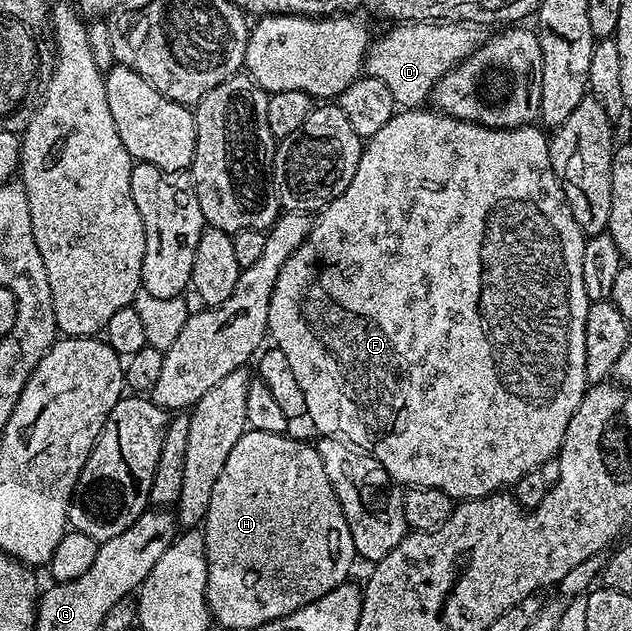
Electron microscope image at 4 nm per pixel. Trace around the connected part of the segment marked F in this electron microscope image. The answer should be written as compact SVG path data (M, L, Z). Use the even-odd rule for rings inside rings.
M430 107L395 112L394 117L388 119L388 123L384 123L384 127L380 127L380 131L376 131L376 135L372 135L363 144L360 163L356 167L356 175L352 175L352 183L348 183L348 187L344 187L341 195L328 202L325 209L317 214L304 244L280 269L276 287L270 296L268 337L273 348L284 351L288 363L292 366L292 372L295 373L300 388L304 391L306 417L314 424L315 434L323 437L339 437L341 441L355 445L357 449L365 449L382 464L391 482L399 481L402 487L439 489L458 503L468 501L471 497L487 497L499 491L509 490L521 477L528 475L528 471L540 467L540 463L548 459L559 456L564 431L568 431L568 423L572 423L572 415L576 412L576 407L580 407L580 399L584 399L588 388L585 377L585 320L591 304L584 289L583 276L584 249L588 237L573 218L572 207L569 206L561 183L554 174L552 161L549 159L549 145L547 134L534 125L522 125L519 129L489 129L483 125L473 125L471 121L461 121L446 113L439 113Z

